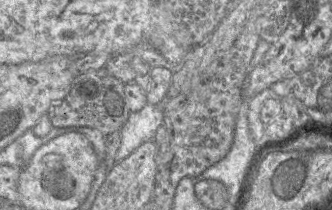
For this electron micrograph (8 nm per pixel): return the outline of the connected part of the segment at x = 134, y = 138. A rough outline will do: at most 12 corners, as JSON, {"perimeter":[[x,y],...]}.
{"perimeter":[[161,105],[130,112],[120,130],[115,162],[153,140],[163,124]]}

